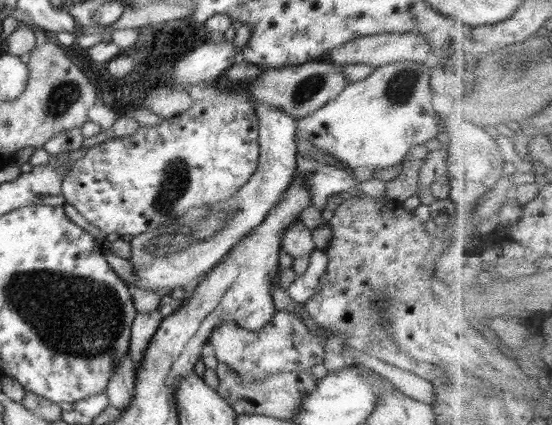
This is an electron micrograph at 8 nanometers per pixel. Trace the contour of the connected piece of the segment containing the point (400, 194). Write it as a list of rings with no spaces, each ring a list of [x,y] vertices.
[[[424,145],[414,146],[400,164],[402,172],[385,184],[385,194],[394,202],[403,204],[410,196],[417,194],[419,184],[419,168],[429,150]]]

